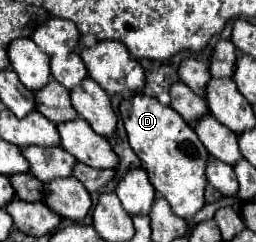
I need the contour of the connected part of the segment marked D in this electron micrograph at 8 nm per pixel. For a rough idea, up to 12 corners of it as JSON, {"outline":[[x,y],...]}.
{"outline":[[144,93],[118,109],[152,187],[178,217],[204,207],[204,151]]}

